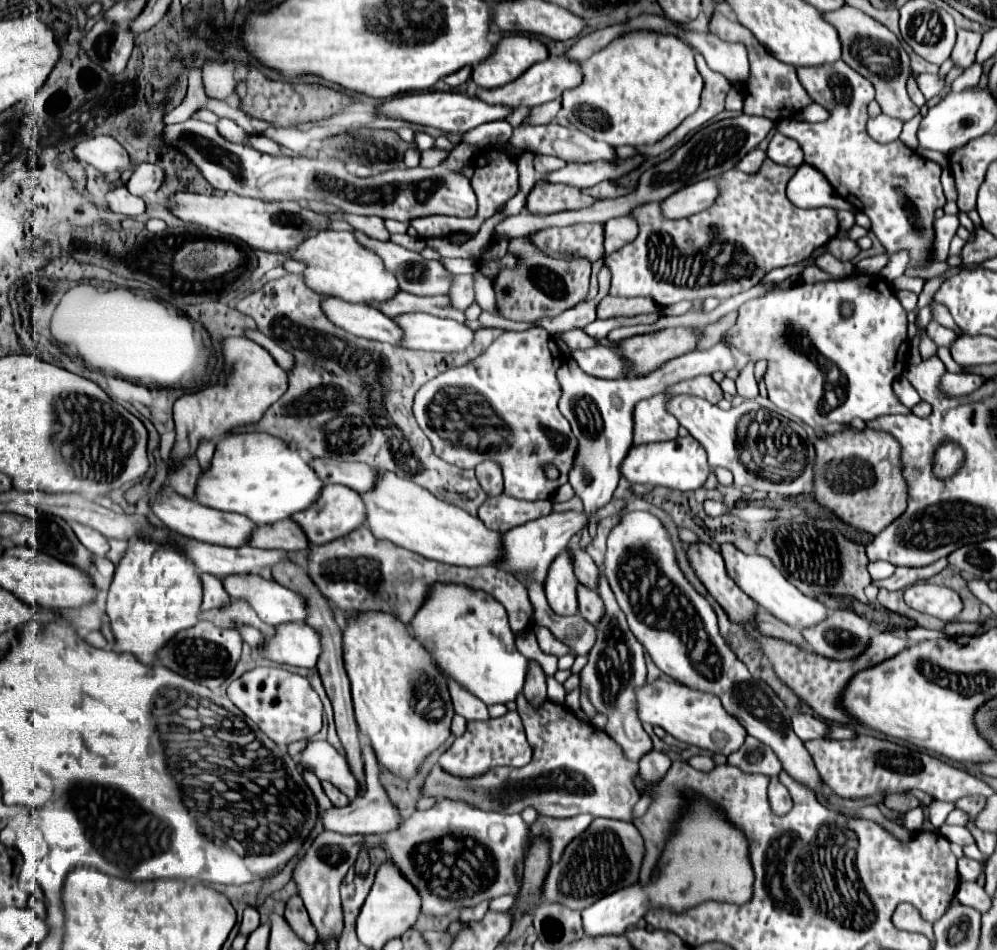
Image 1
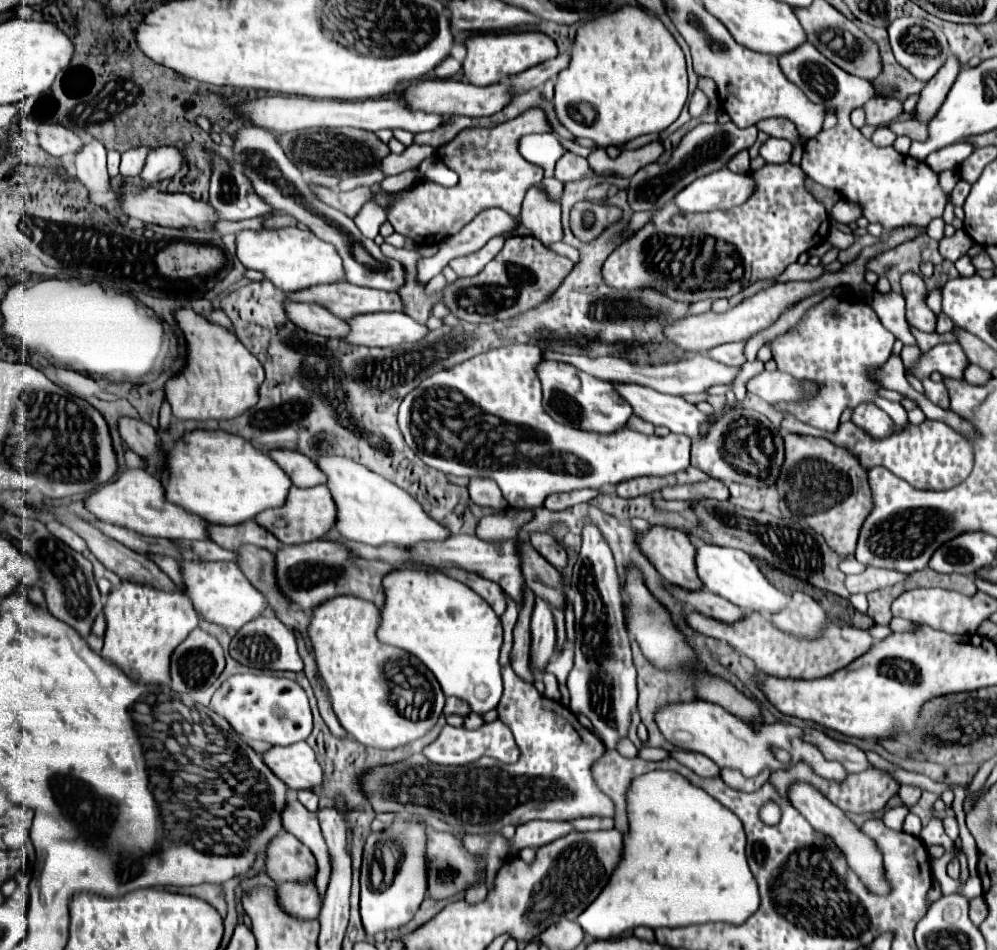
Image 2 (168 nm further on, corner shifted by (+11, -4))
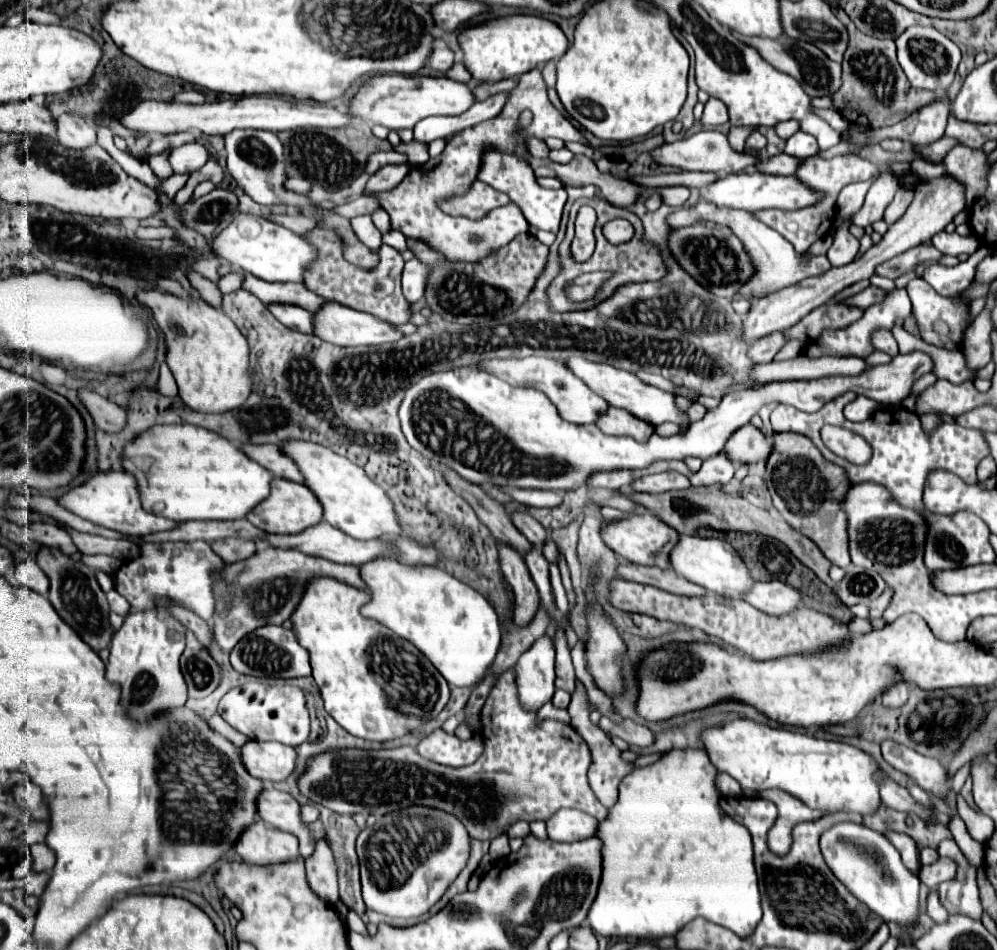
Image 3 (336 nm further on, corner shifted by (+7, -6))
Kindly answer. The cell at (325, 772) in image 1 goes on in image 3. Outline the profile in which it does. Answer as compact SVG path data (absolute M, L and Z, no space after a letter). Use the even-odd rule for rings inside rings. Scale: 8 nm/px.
M250 741L244 747L240 747L242 761L250 775L262 779L262 781L286 781L290 773L296 769L296 751L294 747L268 741Z

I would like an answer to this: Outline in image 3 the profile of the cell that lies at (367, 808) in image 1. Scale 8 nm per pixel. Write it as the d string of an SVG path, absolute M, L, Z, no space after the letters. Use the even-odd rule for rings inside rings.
M266 787L262 791L262 795L258 797L258 807L260 807L262 821L266 821L268 825L272 825L280 831L286 831L286 833L292 833L298 837L300 853L304 859L308 859L314 853L316 839L310 831L310 825L302 821L300 805L292 795L282 793L274 787Z

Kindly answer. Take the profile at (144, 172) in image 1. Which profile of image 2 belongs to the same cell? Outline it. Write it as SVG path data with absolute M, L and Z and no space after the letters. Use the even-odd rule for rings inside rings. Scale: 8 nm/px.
M172 145L156 147L150 151L150 155L146 159L140 179L142 179L142 183L150 185L156 181L174 177L180 171L180 167L182 167L182 153L178 147L172 147Z

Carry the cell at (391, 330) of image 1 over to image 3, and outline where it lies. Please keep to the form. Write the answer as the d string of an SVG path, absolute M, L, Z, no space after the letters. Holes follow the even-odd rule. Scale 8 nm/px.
M284 303L268 305L268 309L286 327L290 327L294 331L300 331L300 333L314 333L314 313L310 313L302 307L284 305Z

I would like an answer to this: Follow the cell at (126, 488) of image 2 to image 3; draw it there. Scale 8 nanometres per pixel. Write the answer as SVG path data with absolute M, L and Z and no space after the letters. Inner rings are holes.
M110 471L110 473L100 473L94 475L88 483L72 489L70 493L66 493L64 497L58 499L58 503L62 507L66 507L68 511L80 515L82 519L88 519L96 525L120 531L124 535L134 535L134 537L144 537L150 533L158 533L158 531L170 531L172 527L176 527L176 521L146 513L142 503L140 503L140 489L136 483L136 477L128 471Z

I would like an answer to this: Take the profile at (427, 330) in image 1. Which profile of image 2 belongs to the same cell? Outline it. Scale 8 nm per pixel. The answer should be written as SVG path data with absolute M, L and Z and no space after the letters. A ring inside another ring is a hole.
M364 313L350 317L350 331L342 337L350 345L366 347L390 347L400 345L402 341L412 343L428 333L428 329L404 313Z

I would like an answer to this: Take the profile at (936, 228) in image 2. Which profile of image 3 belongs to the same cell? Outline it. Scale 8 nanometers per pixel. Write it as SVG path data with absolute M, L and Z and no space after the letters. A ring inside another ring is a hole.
M940 231L940 233L932 239L932 245L934 245L940 253L944 253L944 255L960 255L960 253L972 255L972 253L980 247L980 241L978 241L974 235L960 237L958 233Z

